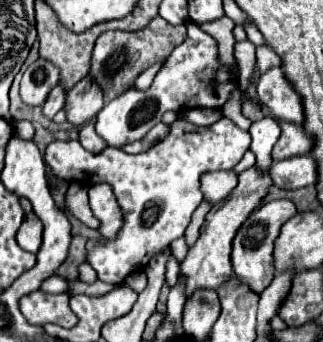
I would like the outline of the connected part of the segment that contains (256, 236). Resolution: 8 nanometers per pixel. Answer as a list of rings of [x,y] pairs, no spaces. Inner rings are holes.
[[[271,200],[271,202],[263,204],[261,208],[253,210],[251,216],[245,220],[245,224],[237,230],[237,236],[233,240],[233,254],[231,254],[233,272],[237,276],[241,276],[245,280],[245,284],[249,284],[253,288],[253,292],[263,292],[263,288],[267,288],[271,284],[271,280],[275,276],[273,242],[279,236],[281,226],[295,214],[297,214],[297,208],[291,200]]]

